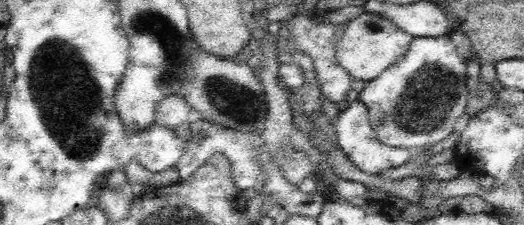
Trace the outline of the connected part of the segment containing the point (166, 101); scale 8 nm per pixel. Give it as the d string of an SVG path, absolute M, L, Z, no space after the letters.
M178 93L166 95L156 105L155 124L174 130L179 124L193 120L194 111L188 102Z

